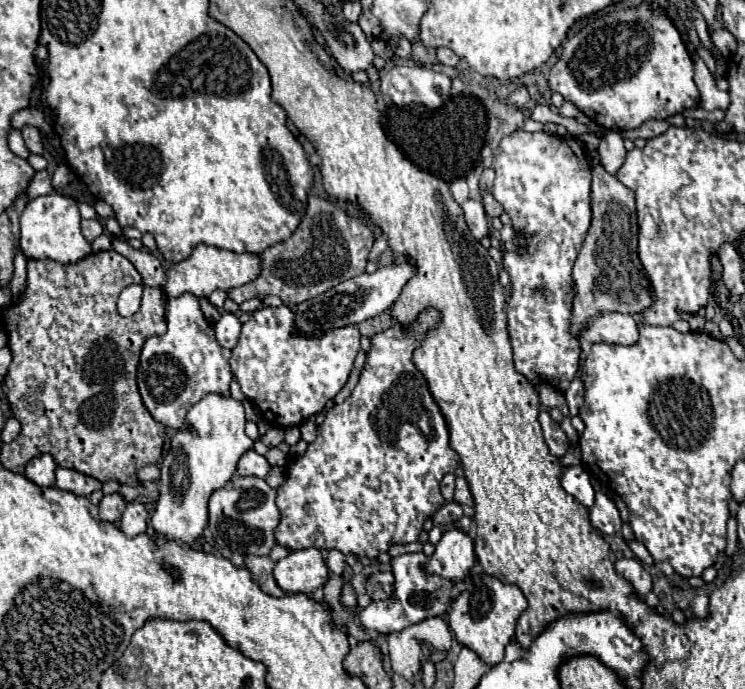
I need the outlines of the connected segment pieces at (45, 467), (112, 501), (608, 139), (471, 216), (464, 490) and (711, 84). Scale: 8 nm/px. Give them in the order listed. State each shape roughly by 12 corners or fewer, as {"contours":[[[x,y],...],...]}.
{"contours":[[[37,455],[25,467],[39,487],[55,485],[55,461]],[[119,493],[103,495],[99,519],[117,523],[125,509]],[[607,133],[597,153],[603,167],[615,175],[625,161],[619,133]],[[467,199],[465,221],[477,241],[487,237],[489,225],[481,201]],[[457,477],[455,501],[461,505],[473,505],[467,479]],[[703,59],[695,61],[701,107],[727,109],[729,95],[717,89]]]}

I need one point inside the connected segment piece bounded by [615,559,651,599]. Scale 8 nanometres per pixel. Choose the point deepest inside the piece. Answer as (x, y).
(631, 569)

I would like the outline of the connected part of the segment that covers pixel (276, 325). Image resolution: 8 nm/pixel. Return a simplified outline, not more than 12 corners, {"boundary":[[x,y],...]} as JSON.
{"boundary":[[261,307],[231,369],[273,427],[317,415],[349,379],[355,325],[295,333]]}

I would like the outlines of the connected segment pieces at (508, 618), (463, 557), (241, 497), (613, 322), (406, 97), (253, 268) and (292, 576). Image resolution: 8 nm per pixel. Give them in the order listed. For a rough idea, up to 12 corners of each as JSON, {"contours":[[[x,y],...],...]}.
{"contours":[[[471,573],[449,625],[487,665],[527,609],[517,585]],[[447,529],[427,573],[463,579],[475,565],[473,539]],[[239,477],[209,499],[213,539],[269,555],[279,523],[275,489]],[[603,313],[589,321],[589,343],[635,345],[633,315]],[[393,65],[381,93],[399,107],[437,109],[449,99],[447,73]],[[209,245],[167,269],[165,293],[209,297],[259,275],[259,257]],[[315,547],[291,551],[275,565],[285,593],[313,593],[327,581]]]}

